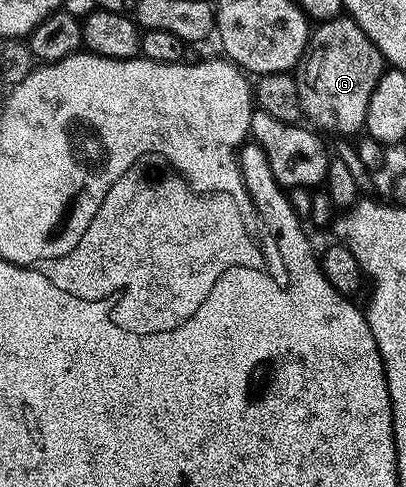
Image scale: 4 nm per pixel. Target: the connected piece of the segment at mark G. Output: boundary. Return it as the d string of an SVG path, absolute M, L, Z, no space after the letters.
M352 16L320 23L309 35L307 53L299 66L297 87L304 117L314 118L329 130L356 135L364 127L371 92L375 92L375 84L379 84L386 69L386 60L376 43Z

